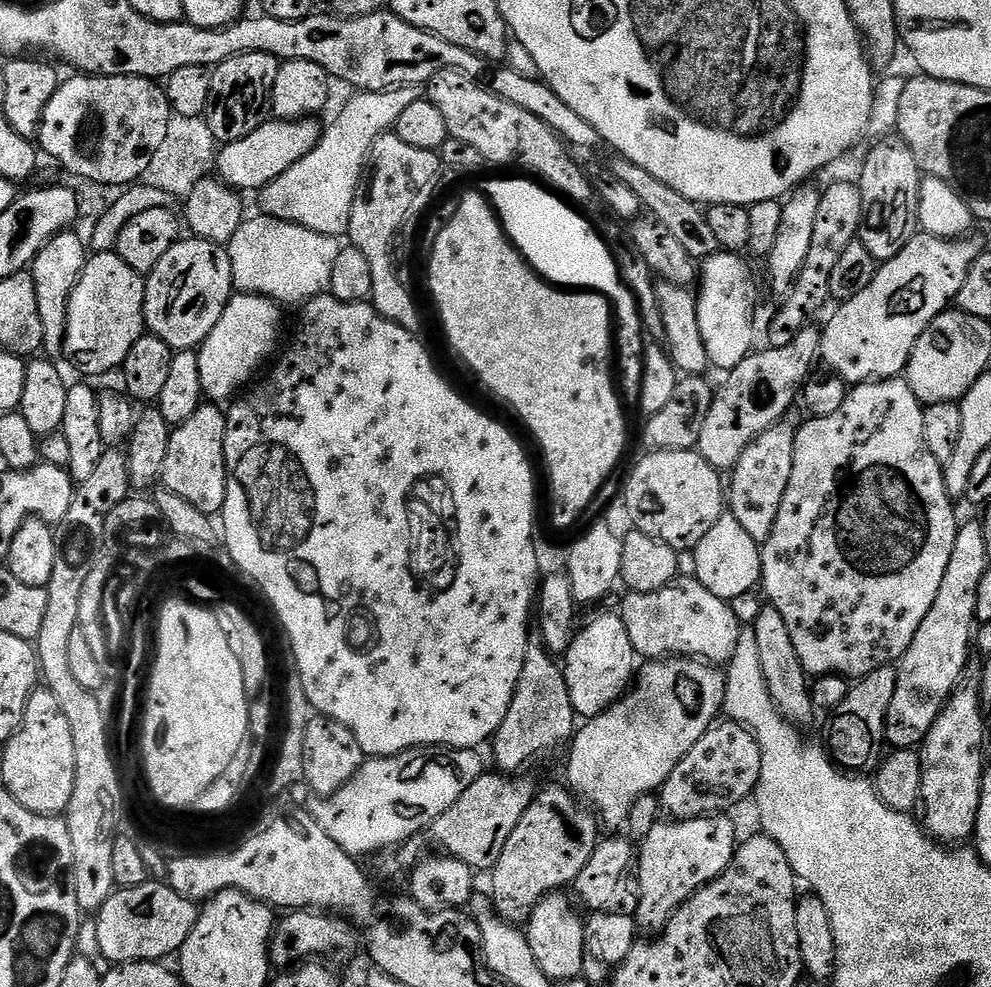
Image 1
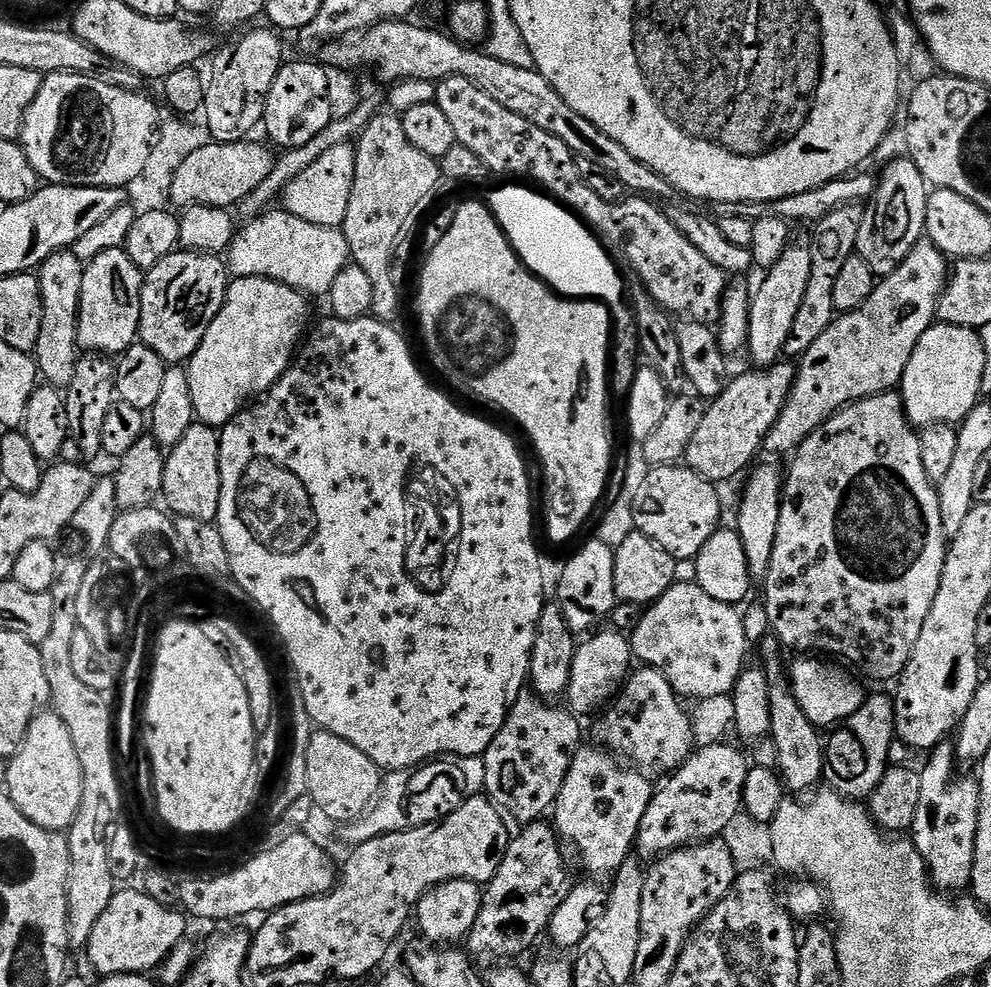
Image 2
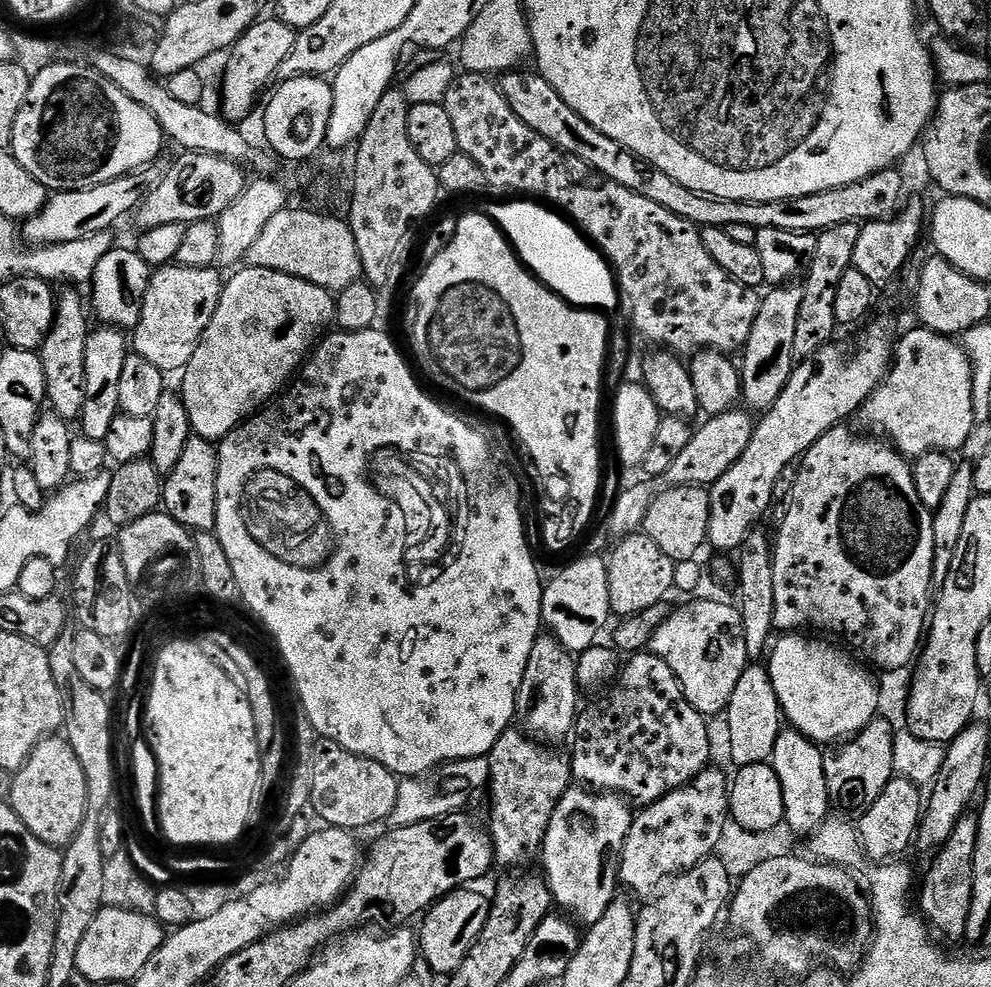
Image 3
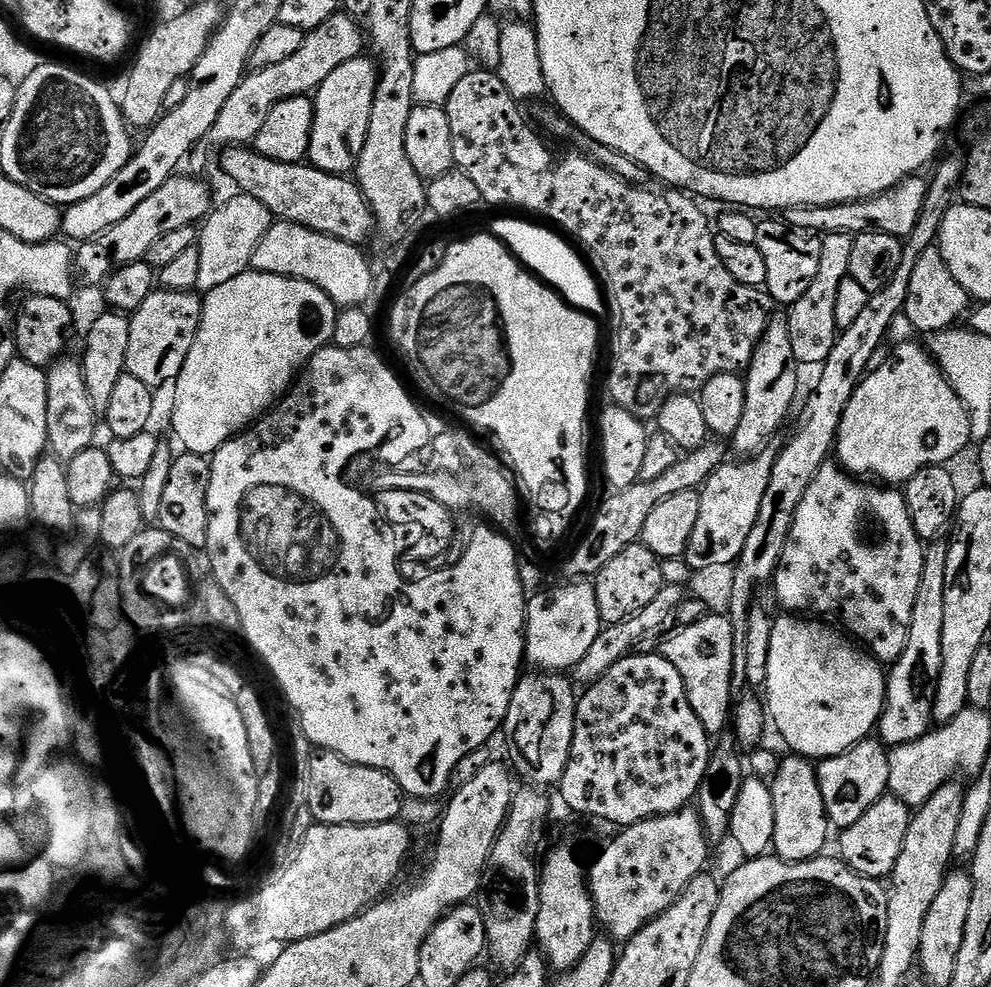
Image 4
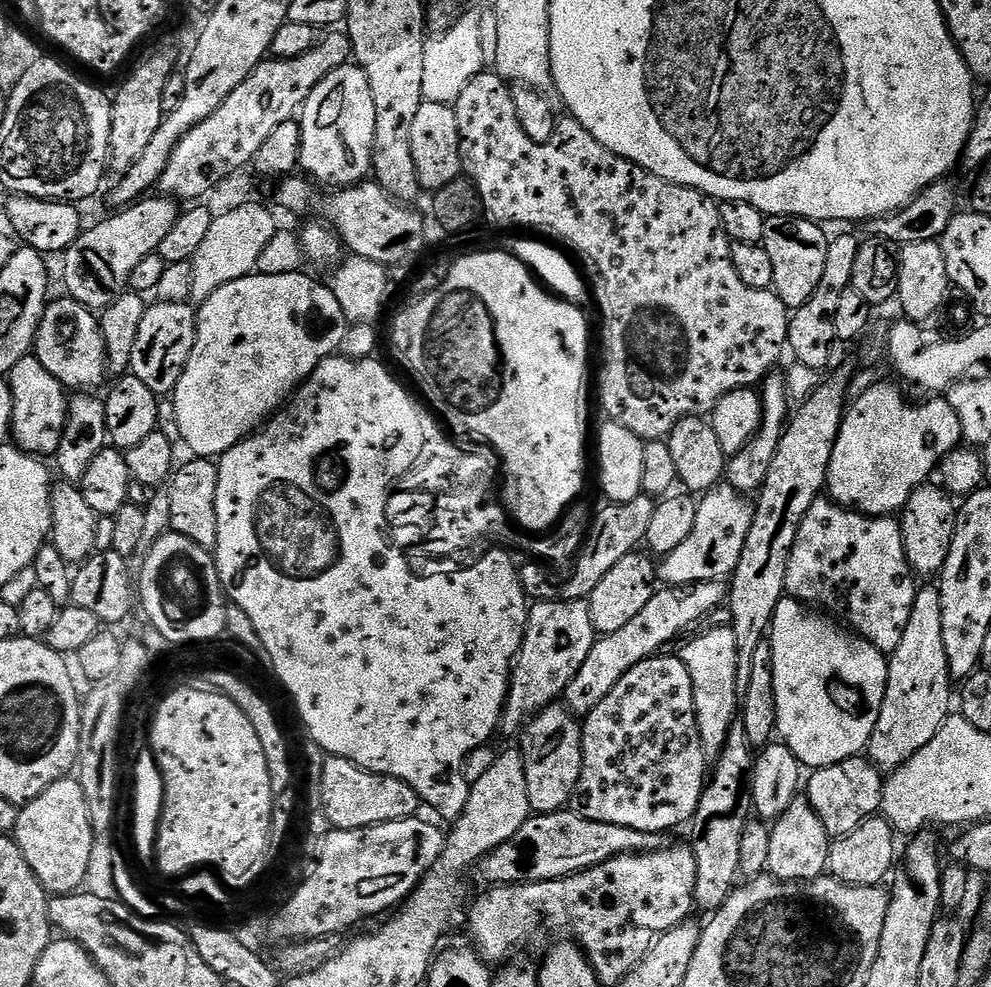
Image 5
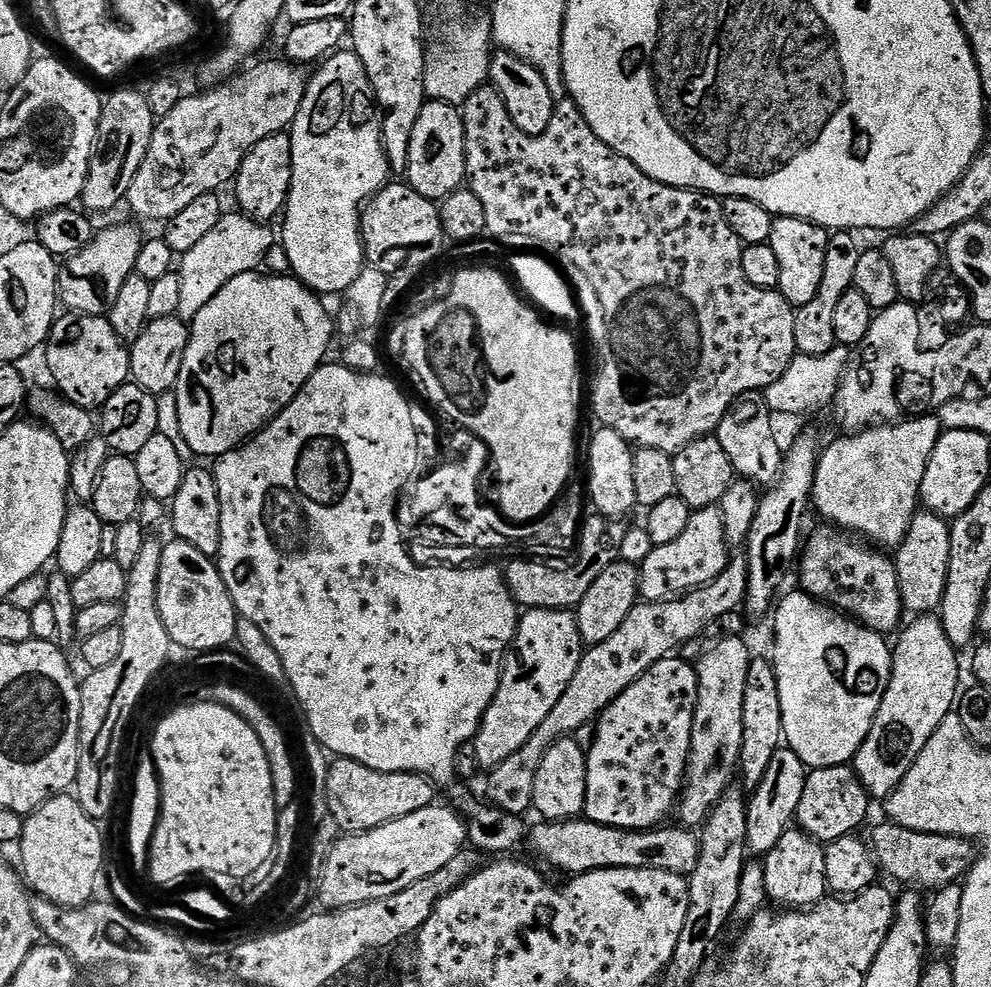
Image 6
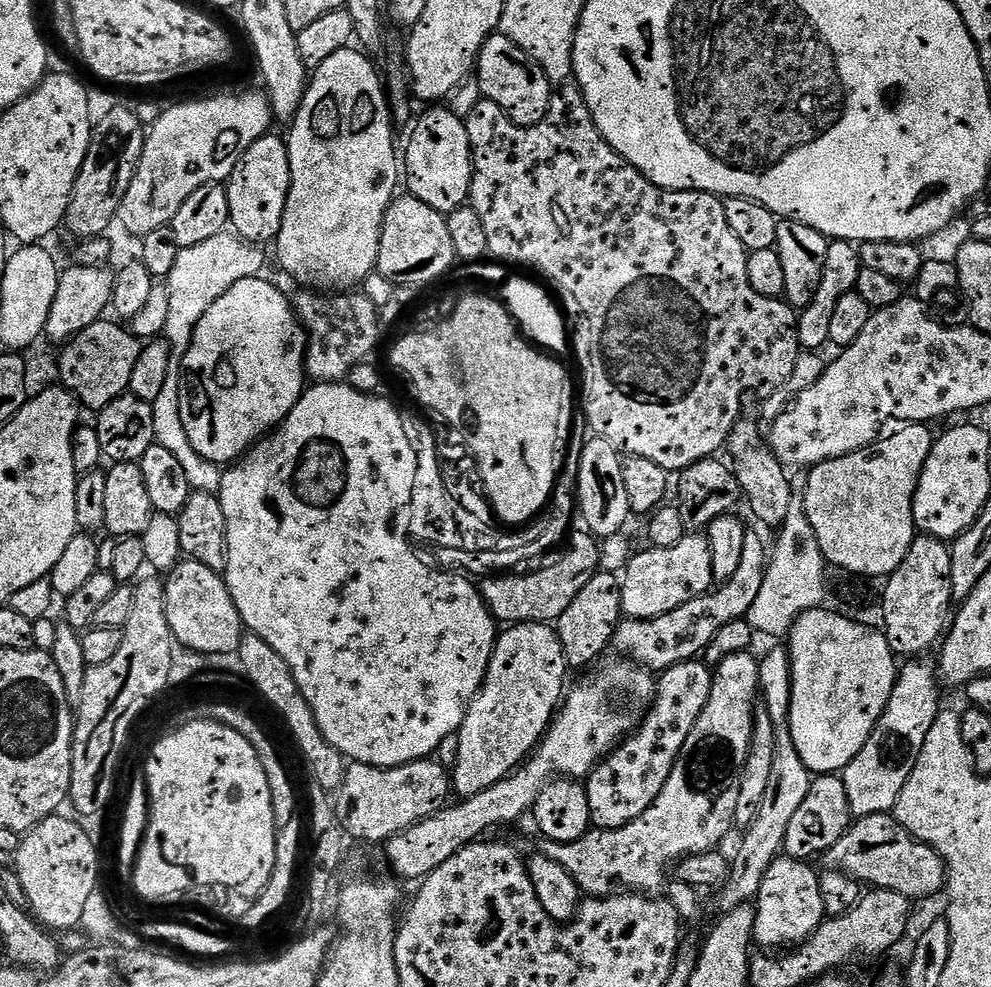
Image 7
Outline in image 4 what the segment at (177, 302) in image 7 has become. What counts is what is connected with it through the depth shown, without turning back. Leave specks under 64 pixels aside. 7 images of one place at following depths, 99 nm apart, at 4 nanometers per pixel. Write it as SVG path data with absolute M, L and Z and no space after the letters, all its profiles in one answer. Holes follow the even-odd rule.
M241 194L226 205L213 207L198 232L200 258L196 288L207 294L230 282L230 278L238 278L238 274L249 271L255 251L273 223L272 211L251 194Z

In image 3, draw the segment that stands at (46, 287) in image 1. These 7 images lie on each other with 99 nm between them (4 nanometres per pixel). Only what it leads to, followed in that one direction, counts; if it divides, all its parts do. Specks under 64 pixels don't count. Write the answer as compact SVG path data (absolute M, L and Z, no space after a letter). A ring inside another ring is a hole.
M72 286L65 287L56 298L56 317L52 323L50 334L46 338L46 342L42 342L42 346L38 349L38 355L42 362L42 370L46 378L46 400L50 405L51 411L59 414L64 420L69 422L79 421L80 411L82 410L82 402L84 401L84 383L86 382L86 338L90 331L90 323L88 324L88 316L90 320L90 312L86 307L86 300L79 296L77 289Z

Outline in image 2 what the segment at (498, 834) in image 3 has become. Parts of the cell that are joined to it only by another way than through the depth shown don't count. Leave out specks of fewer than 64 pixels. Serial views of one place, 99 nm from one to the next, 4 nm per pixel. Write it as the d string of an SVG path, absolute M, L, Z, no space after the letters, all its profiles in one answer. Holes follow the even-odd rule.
M530 688L521 691L515 700L515 705L511 707L510 714L507 715L506 722L503 723L501 730L490 742L490 746L487 747L482 757L486 766L485 793L496 807L510 818L511 816L516 818L521 825L537 823L543 817L541 815L544 812L551 811L561 792L562 782L569 773L570 762L579 752L582 744L579 717L565 707L556 708L548 704L551 703Z

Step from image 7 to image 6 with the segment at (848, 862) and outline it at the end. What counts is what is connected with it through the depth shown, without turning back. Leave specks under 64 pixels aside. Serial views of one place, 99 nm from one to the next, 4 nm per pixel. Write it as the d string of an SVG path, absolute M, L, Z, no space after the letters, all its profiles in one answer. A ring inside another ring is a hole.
M883 822L884 824L880 824L876 829L872 832L872 837L867 837L866 840L866 848L870 853L871 859L875 861L877 869L881 873L884 872L889 876L892 880L897 880L900 884L908 884L904 886L911 886L916 890L925 890L924 888L928 888L927 891L929 893L937 892L940 888L945 888L946 886L950 886L951 884L955 884L957 882L963 881L964 877L967 876L968 871L972 869L972 865L974 863L974 844L971 840L966 840L960 836L939 836L938 834L930 834L929 832L915 832L914 830L910 830L909 828L903 828L902 826L898 826L897 824L893 824L891 822Z

